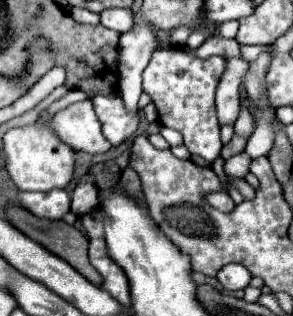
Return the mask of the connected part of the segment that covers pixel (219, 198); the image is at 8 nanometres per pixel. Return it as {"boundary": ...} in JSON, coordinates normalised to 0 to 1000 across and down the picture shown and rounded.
{"boundary":[[[771,601],[710,608],[696,627],[703,627],[703,639],[710,639],[724,658],[737,658],[737,665],[751,665],[751,671],[792,671],[799,652],[805,652],[799,633],[778,620]]]}

